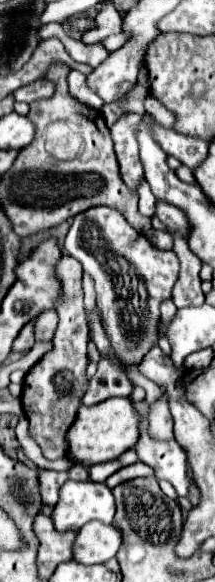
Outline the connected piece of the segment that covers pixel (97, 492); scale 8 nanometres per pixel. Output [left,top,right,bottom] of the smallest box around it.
[52,481,114,531]

